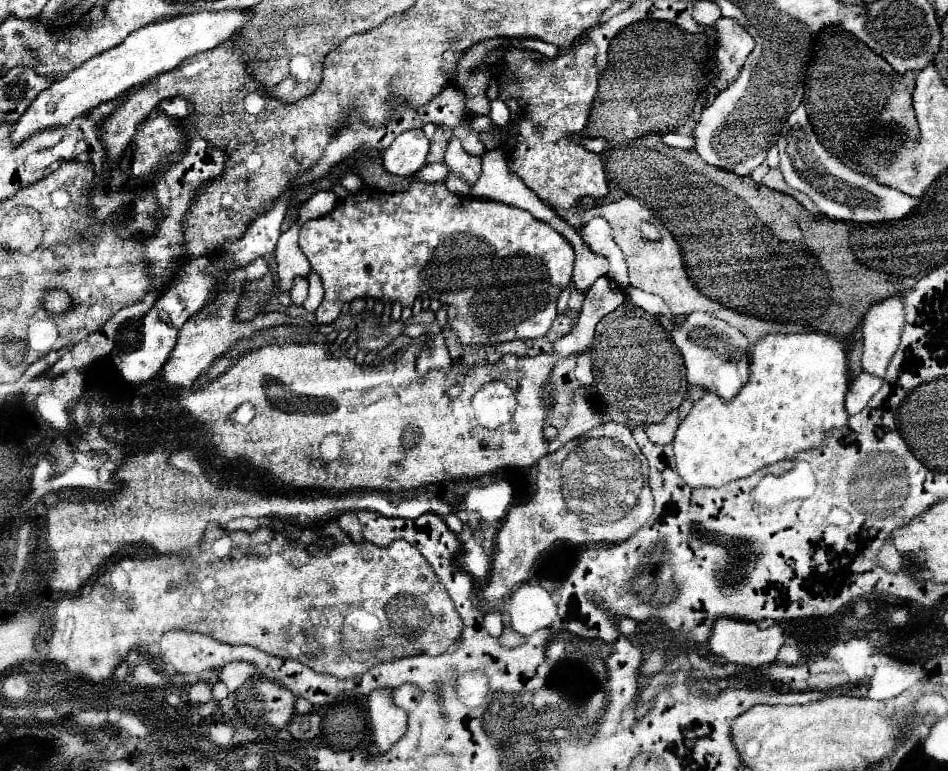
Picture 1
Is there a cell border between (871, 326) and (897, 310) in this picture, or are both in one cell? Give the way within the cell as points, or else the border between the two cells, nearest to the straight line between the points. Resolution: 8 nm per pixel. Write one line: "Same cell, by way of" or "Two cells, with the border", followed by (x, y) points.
Same cell, by way of (883, 319)

